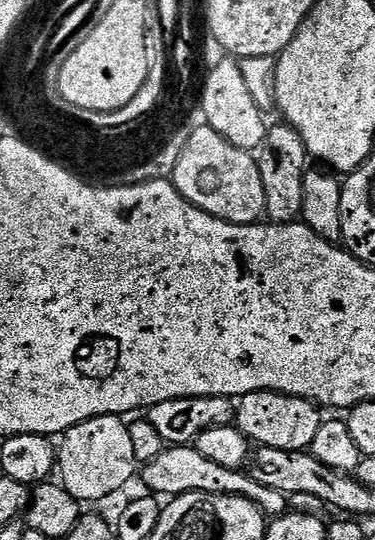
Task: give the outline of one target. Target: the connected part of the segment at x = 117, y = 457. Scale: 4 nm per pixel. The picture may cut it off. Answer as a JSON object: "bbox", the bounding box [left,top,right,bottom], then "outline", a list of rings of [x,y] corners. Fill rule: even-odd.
{"bbox":[57,415,137,502],"outline":[[[118,415],[95,416],[91,420],[82,420],[79,424],[74,424],[62,433],[60,443],[57,448],[57,472],[61,477],[61,483],[66,488],[68,494],[80,502],[86,500],[103,500],[106,496],[111,496],[114,492],[119,492],[131,480],[131,475],[136,475],[137,465],[133,458],[133,445],[129,439],[129,430]]]}

